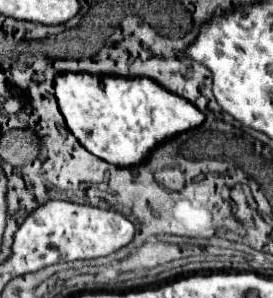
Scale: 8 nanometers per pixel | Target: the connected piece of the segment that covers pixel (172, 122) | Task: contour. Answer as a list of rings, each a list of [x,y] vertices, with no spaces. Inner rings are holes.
[[[64,73],[56,77],[56,99],[60,105],[60,111],[66,119],[68,129],[76,135],[76,139],[96,157],[116,165],[116,167],[134,167],[136,163],[144,163],[148,159],[148,151],[156,147],[156,143],[164,143],[164,139],[172,139],[188,129],[198,127],[204,123],[204,113],[198,111],[190,101],[166,91],[152,79],[136,77],[110,77],[104,75],[102,81],[98,75],[88,73]]]

